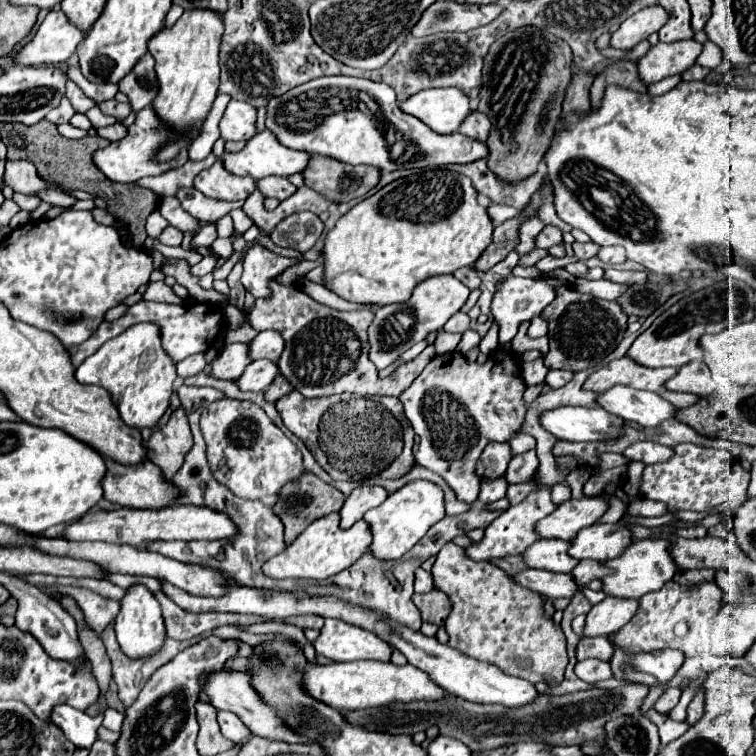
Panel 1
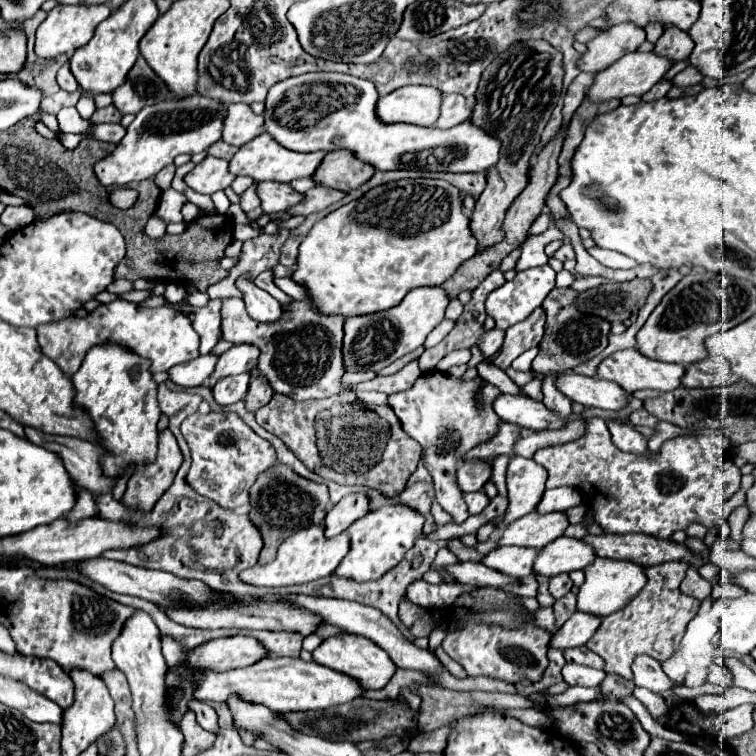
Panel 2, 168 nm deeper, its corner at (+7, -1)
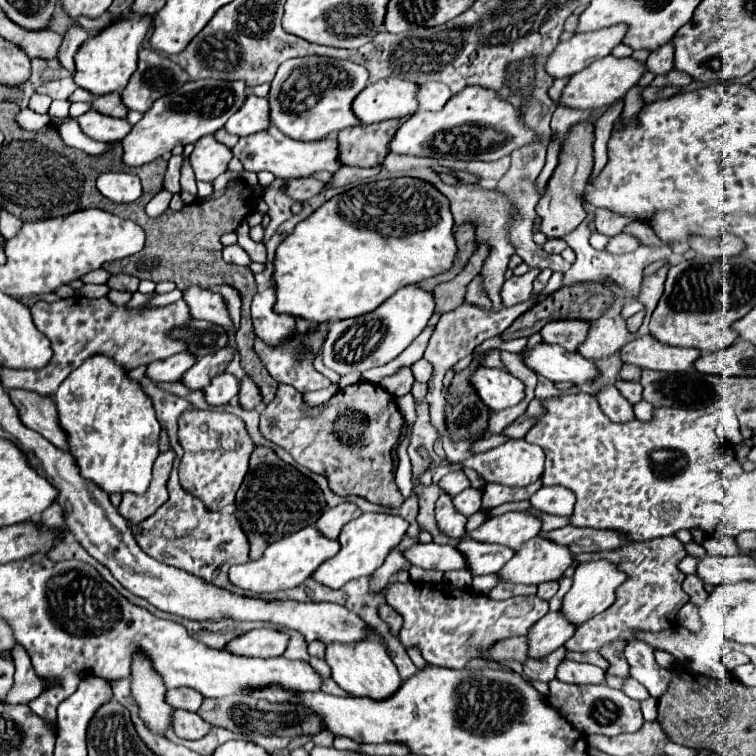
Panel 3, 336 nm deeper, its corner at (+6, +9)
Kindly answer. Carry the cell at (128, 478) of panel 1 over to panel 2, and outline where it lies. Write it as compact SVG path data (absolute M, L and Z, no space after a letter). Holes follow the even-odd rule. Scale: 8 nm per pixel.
M30 426L24 428L24 432L30 442L58 454L64 468L76 480L78 486L92 490L92 494L102 494L106 488L114 486L114 482L110 482L110 478L106 478L100 470L100 460L98 460L102 456L100 446L94 446L92 442L84 442L72 436L44 434L42 430Z

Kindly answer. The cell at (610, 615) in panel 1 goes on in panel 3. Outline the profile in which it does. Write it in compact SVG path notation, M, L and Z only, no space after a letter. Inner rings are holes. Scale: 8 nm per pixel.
M549 612L529 628L529 656L543 658L563 646L573 634L575 626L563 616L563 612Z

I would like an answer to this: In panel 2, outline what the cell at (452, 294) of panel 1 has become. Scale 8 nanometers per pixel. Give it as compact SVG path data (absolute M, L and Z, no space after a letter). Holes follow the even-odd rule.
M440 286L416 288L408 296L404 296L404 300L398 306L394 306L392 310L386 310L384 314L346 318L344 322L344 368L346 372L360 372L360 370L378 372L390 366L394 360L402 358L404 354L422 346L426 336L444 320L448 302L450 300Z

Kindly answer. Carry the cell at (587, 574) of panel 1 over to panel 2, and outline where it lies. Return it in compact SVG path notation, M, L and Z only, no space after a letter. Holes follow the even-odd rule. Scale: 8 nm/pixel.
M558 574L558 578L552 578L550 580L550 586L548 586L548 592L552 594L552 598L562 598L566 592L570 592L572 588L572 580L568 574Z

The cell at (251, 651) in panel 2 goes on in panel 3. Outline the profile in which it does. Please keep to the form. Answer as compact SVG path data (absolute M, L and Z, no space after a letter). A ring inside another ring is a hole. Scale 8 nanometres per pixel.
M259 628L231 638L225 650L237 656L281 656L287 648L287 640L289 636L285 632L273 628Z

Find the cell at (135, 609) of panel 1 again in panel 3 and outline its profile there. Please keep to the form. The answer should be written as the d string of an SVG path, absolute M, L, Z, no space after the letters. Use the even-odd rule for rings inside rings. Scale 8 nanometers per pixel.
M133 652L131 662L131 694L139 706L139 716L155 736L165 736L171 728L173 706L165 700L165 684L161 674L153 668L153 662L145 652Z

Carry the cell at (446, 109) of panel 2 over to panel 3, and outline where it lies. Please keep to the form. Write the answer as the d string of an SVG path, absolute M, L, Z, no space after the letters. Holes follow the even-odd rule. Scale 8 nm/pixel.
M429 82L429 84L421 84L421 92L419 92L419 108L421 110L431 110L437 112L441 110L449 98L453 96L453 92L441 84L441 82Z

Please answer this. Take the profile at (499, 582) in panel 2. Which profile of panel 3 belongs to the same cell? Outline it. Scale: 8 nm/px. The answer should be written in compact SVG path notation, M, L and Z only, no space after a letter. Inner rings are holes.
M415 544L405 552L407 562L419 568L435 568L441 572L447 570L467 570L467 558L457 552L453 546L441 546L441 544Z

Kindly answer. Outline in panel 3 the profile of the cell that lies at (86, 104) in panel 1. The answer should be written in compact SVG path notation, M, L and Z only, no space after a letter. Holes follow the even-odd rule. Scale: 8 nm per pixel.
M73 26L73 28L69 28L69 32L65 34L63 44L61 44L61 48L59 48L57 60L59 60L59 64L61 64L67 72L71 72L71 74L75 72L73 56L75 56L75 52L77 52L77 48L83 44L85 38L89 38L87 32L85 32L81 26Z

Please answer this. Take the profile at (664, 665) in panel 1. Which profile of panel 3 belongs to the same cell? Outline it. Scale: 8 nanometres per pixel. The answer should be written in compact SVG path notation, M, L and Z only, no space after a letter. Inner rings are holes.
M633 640L625 646L625 658L629 662L630 676L643 684L650 696L659 699L667 690L673 674L657 664L653 648L641 640Z

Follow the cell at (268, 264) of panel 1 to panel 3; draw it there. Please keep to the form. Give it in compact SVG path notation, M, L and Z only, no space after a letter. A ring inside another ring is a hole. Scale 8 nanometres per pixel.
M269 286L263 292L257 292L251 302L251 318L255 326L255 334L261 336L267 344L279 344L285 336L295 332L295 318L287 314L277 314L273 310L277 302L275 288Z

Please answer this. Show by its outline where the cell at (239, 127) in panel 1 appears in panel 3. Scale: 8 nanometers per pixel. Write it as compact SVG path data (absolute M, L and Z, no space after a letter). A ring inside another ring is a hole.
M249 94L243 102L243 106L227 120L225 130L229 134L237 136L249 136L255 132L261 132L269 126L269 104L267 98L257 98Z

